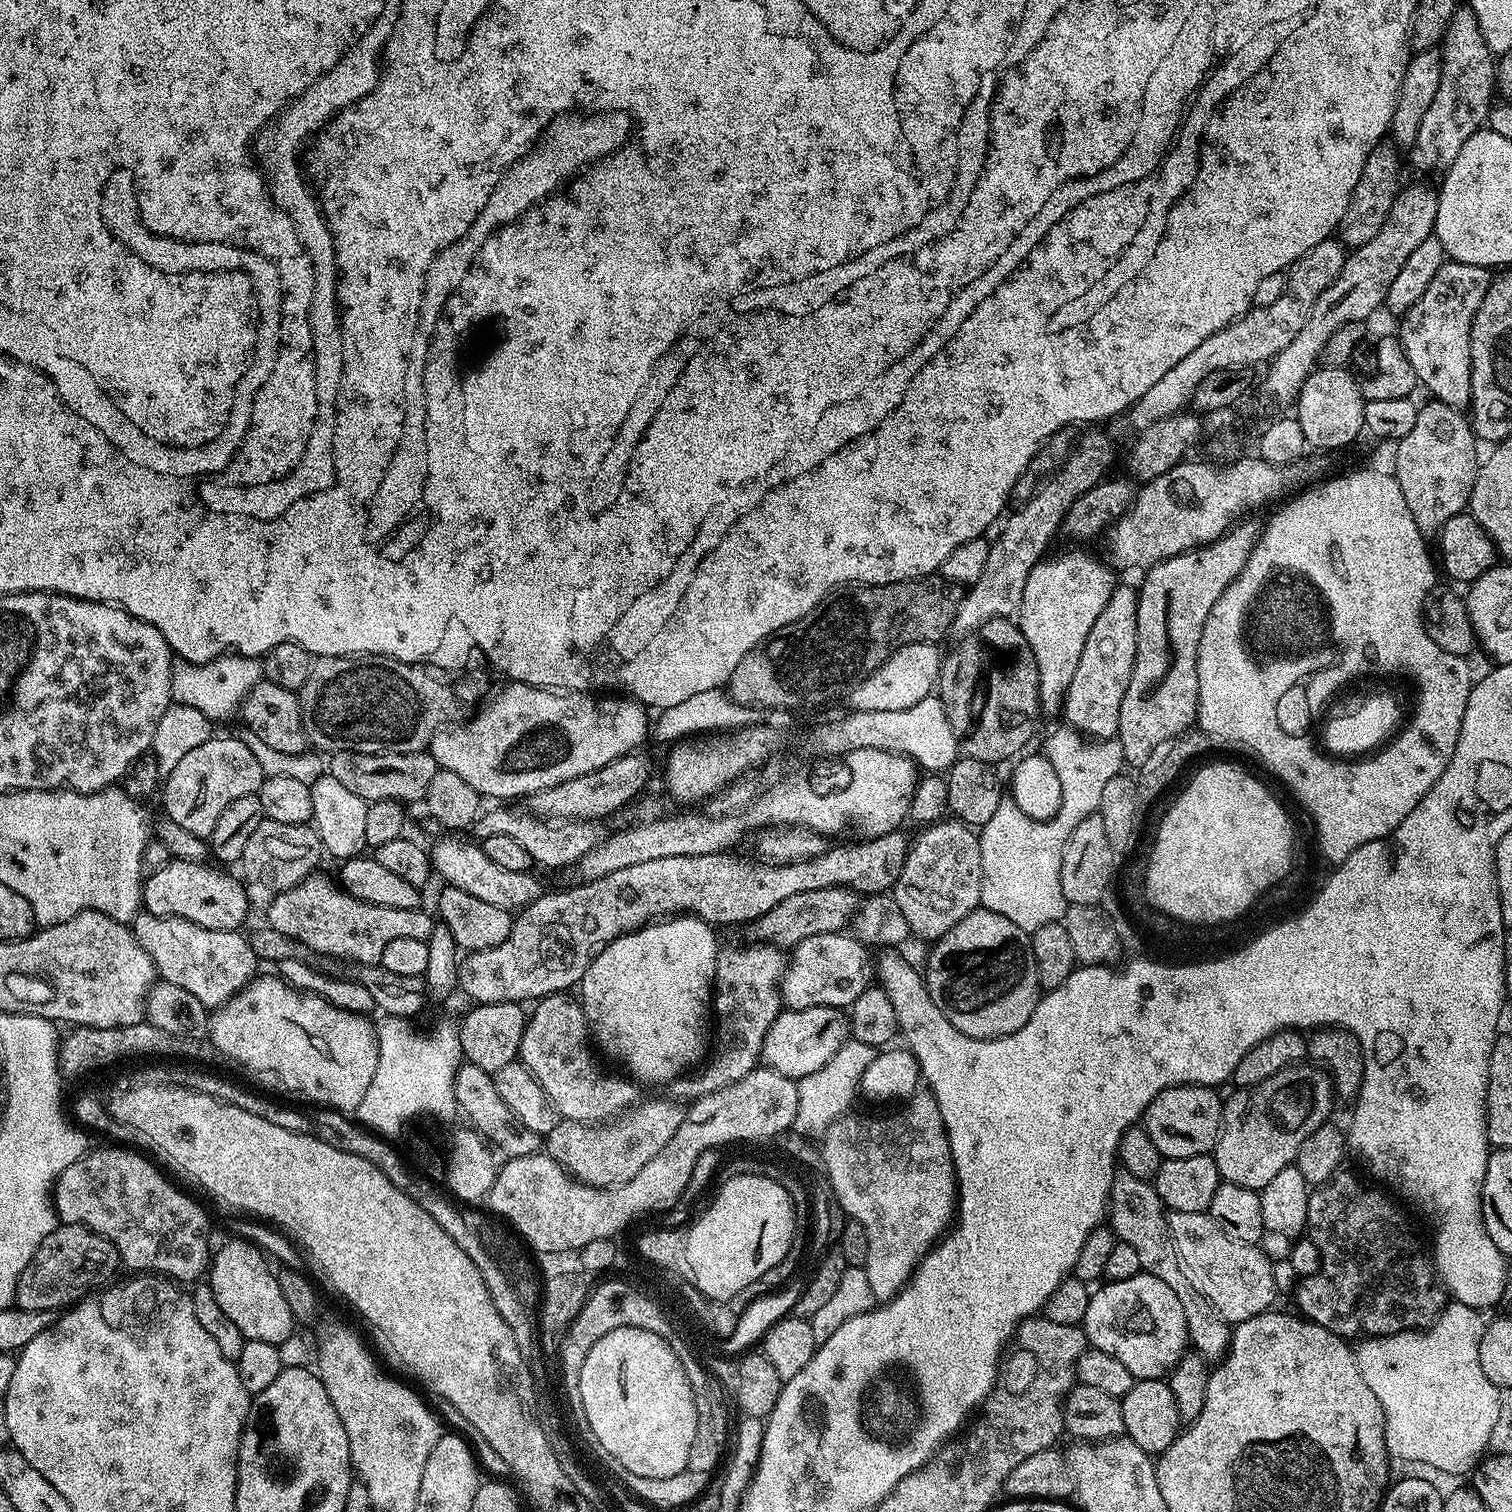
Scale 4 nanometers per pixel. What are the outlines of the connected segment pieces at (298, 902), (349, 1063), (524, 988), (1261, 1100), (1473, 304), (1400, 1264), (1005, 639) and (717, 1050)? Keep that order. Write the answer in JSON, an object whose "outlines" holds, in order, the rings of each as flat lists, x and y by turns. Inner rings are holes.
{"outlines":[[[314,874,302,881,298,886,277,893,271,899,273,901,268,908,267,925,274,930,278,930,280,934,286,935,291,940,306,945,308,950,315,955,334,957,349,961,352,964,370,964,373,966,379,965,382,950,386,950,386,946,390,942,397,940,397,938,416,938,426,941,430,938,434,920,433,917,428,917,424,910,420,908,398,910,397,908,366,904,340,889,333,881,331,883,319,876]],[[260,974,239,996,211,1013,207,1039,229,1061,237,1060,256,1072,269,1072,270,1075,277,1076,286,1087,293,1088,320,1104,316,1106,341,1114,352,1114,366,1095,370,1078,374,1078,374,1070,378,1066,380,1041,377,1029,368,1019,367,1015,335,1008,320,996,291,988,279,975]],[[903,831,888,832,884,836,876,836,873,840,864,840,856,842,853,848,832,848,815,856,813,860,800,860,794,864,774,864,771,862,759,862,760,864,735,864,731,860,731,855,720,854,715,856,671,856,670,858,654,858,650,862,638,862,638,866,626,866,622,870,614,870,614,874,606,874,601,880,589,880,582,884,582,888,576,888,570,892,552,892,547,895,541,894,536,897,532,903,519,909,518,915,512,921,512,929,506,938,506,942,502,942,498,946,494,946,490,950,482,950,481,952,469,952,459,961,458,964,458,988,462,993,472,999,473,1005,478,1004,493,1004,494,1002,525,1002,524,1000,532,1000,531,1002,539,1001,546,996,555,996,557,994,567,993,569,990,575,989,579,985,580,980,586,974,586,970,592,965,592,959,595,958,610,942,614,942,620,936,624,936,627,932,637,932,638,929,644,927,645,924,659,922,665,918,671,918,681,914,697,916,698,919,704,920,707,924,719,926,719,924,748,924,759,921,770,909,778,906,778,902,790,898,793,894,802,894,806,890,826,890,827,888,848,888,852,892,859,894,861,897,867,898,877,894,884,894,895,885,896,879,902,866,904,865,904,856,908,852,910,843,909,837,903,836]],[[1315,1066,1283,1068,1278,1074,1266,1078,1253,1088,1233,1091,1233,1096,1223,1101,1220,1114,1220,1137,1216,1139,1214,1159,1225,1184,1249,1188,1259,1192,1278,1175,1278,1170,1289,1167,1295,1161,1298,1150,1314,1130,1328,1119,1328,1111,1334,1101,1334,1090,1325,1073]],[[1446,262,1438,270,1438,274,1434,274,1434,282,1426,286,1426,294,1422,294,1422,298,1418,298,1418,302,1414,302,1414,306,1410,306,1410,310,1403,313,1401,319,1404,321,1400,324,1398,341,1406,354,1406,362,1410,362,1410,370,1414,372,1422,388,1432,392,1428,394,1451,408,1467,409,1472,398,1470,334,1472,323,1478,314,1478,306,1482,306,1482,298,1486,298,1486,290,1493,279,1493,273,1482,266]],[[1341,1170,1308,1197,1306,1236,1318,1250,1320,1269,1295,1285,1295,1311,1311,1324,1322,1326,1341,1338,1381,1338,1424,1330,1435,1322,1446,1304,1445,1293,1425,1249,1424,1252,1420,1249,1403,1214,1376,1188,1367,1188,1358,1177]],[[1005,618,988,620,957,644,960,645,953,650,952,657,941,663,938,681,938,695,946,710,957,749,965,756,993,766,999,765,999,760,1019,757,1036,732,1036,719,1042,716,1038,666,1026,638,1011,619]],[[759,943,748,944,745,948,728,948,725,952,723,949,717,955,714,1039,706,1063,695,1073,697,1076,693,1080,684,1078,679,1081,680,1092,687,1098,709,1096,712,1092,722,1090,746,1078,746,1074,750,1074,761,1063,762,1042,782,1011,780,980,784,977,786,956,770,943]]]}

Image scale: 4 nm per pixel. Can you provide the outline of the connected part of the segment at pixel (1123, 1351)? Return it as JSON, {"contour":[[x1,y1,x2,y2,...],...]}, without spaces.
{"contour":[[1143,1270,1134,1278,1114,1280,1105,1285,1105,1288,1092,1292,1090,1306,1086,1310,1082,1325,1088,1335,1089,1345,1095,1351,1118,1358,1118,1362,1122,1362,1122,1366,1126,1366,1126,1370,1130,1370,1136,1380,1158,1380,1167,1377,1180,1357,1185,1355,1188,1344,1188,1323,1178,1294,1174,1294,1174,1290,1170,1290,1170,1286,1162,1282,1162,1278,1151,1276]]}

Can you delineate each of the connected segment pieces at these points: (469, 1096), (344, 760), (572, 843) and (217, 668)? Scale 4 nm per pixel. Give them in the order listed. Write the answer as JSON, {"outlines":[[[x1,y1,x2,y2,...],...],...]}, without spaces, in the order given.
{"outlines":[[[464,1062,456,1069,453,1082,454,1098,459,1115,461,1117,464,1115,469,1120,465,1121,479,1132,493,1149,501,1148,505,1152,503,1155,508,1158,534,1156,541,1151,541,1133,531,1132,528,1128,517,1124,515,1119,510,1118,508,1107,502,1102,502,1098,498,1098,498,1090,492,1081,492,1073,478,1070,478,1066]],[[429,751,416,752,414,755,384,752,382,755,366,755,361,752,334,752,327,757,326,772,337,780,339,788,345,788,366,803,398,800,403,804,421,803,430,781,440,767]],[[496,806,493,812,485,811,477,819,474,832,480,838,504,834,514,838,514,842,530,854,533,865,541,864,544,868,568,868,579,865,581,858,592,851,601,839,600,832,592,822,549,822,547,819,532,815,531,811,515,812,512,806]],[[225,654,208,663,194,665,188,661,175,661,171,672,171,696,173,703,196,708,211,722,226,720,239,711,248,690,263,680,261,663,253,657]]]}

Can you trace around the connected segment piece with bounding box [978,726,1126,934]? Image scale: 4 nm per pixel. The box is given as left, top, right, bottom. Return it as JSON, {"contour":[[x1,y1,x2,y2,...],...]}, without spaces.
{"contour":[[1061,726,1052,737,1044,744,1042,749,1043,755,1050,762,1050,766,1054,766,1054,774,1058,774,1058,786,1062,788,1062,802,1060,808,1056,811,1056,815,1051,820,1032,820,1030,817,1022,814,1018,810,1018,806,1011,802,1002,802,998,806,998,810,994,810,994,818,990,818,990,822,986,822,984,827,979,829,978,835,980,838,980,853,982,854,982,886,980,887,980,903,983,907,989,909,994,914,1000,914,1002,918,1010,918,1010,922,1014,922,1014,926,1018,926,1029,934,1036,932,1042,926,1047,924,1054,924,1063,921,1064,914,1069,907,1068,900,1062,894,1062,854,1066,842,1070,838,1070,834,1074,834,1074,826,1078,826,1078,822,1082,822,1082,818,1093,815,1100,807,1100,799,1102,798,1102,790,1106,786,1106,782,1110,782,1110,778,1121,775,1122,769,1125,767,1126,761,1122,754,1122,746,1119,739,1113,738,1110,740,1102,740,1097,742,1092,738,1085,738,1079,732,1067,727]]}

